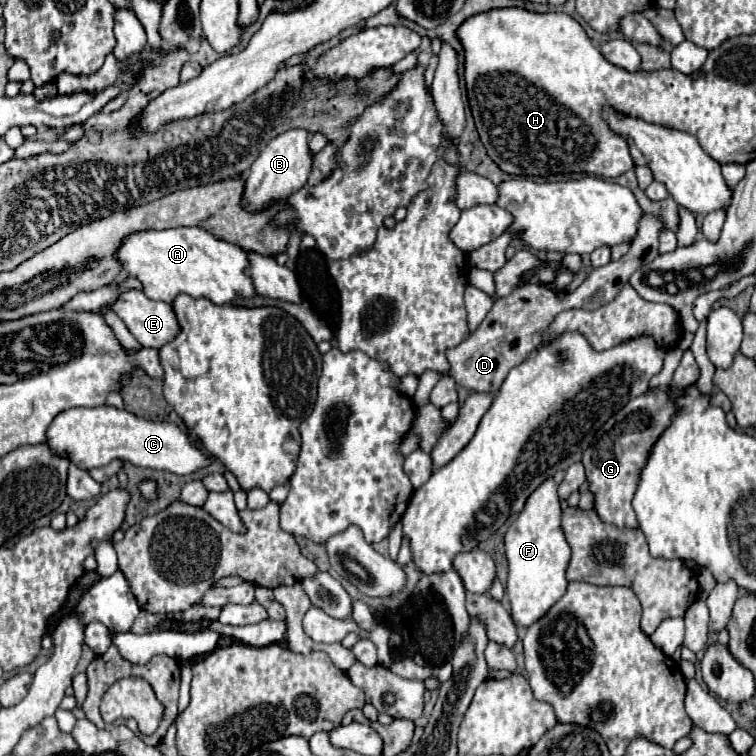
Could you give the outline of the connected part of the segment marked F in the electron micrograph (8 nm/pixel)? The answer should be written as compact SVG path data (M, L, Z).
M553 479L537 487L517 521L505 535L505 557L509 565L505 593L511 603L511 617L517 627L529 627L537 623L565 593L567 579L565 569L571 559L571 547L561 529L561 507L557 497L557 483Z

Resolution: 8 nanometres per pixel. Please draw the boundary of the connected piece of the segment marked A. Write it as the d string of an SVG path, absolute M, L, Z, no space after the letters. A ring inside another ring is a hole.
M177 227L163 231L141 231L129 235L117 259L123 271L137 277L143 283L143 291L149 299L173 303L179 293L191 295L193 299L209 299L215 305L227 305L237 297L255 297L253 279L245 273L249 267L249 257L243 249L229 245L227 241L215 239L205 229L197 227Z

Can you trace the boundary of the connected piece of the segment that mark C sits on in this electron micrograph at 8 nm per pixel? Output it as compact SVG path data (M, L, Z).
M109 405L61 411L47 429L45 445L53 455L67 457L81 469L93 469L107 465L113 459L121 459L139 467L165 469L175 475L189 475L211 461L201 449L191 445L189 437L179 431L177 425L139 419L125 409L115 409Z

